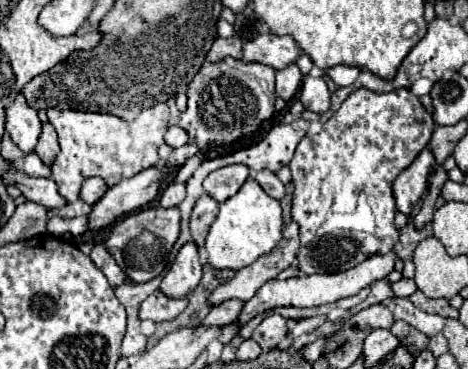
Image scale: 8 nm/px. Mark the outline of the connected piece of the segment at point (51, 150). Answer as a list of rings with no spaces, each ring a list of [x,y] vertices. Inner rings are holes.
[[[44,122],[44,124],[42,124],[42,132],[40,132],[40,140],[38,140],[34,152],[50,167],[54,161],[54,156],[58,154],[58,150],[60,150],[60,148],[58,148],[56,130],[54,130],[54,126],[52,126],[50,122]]]

